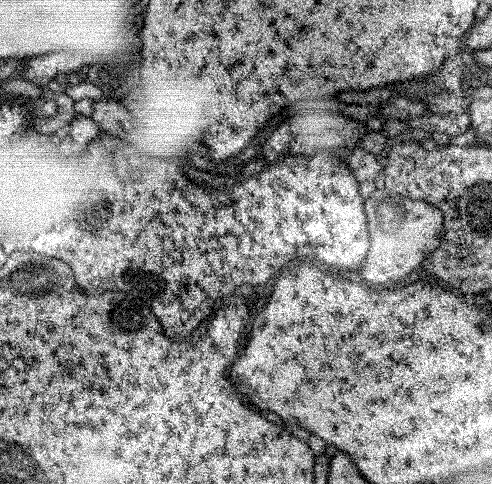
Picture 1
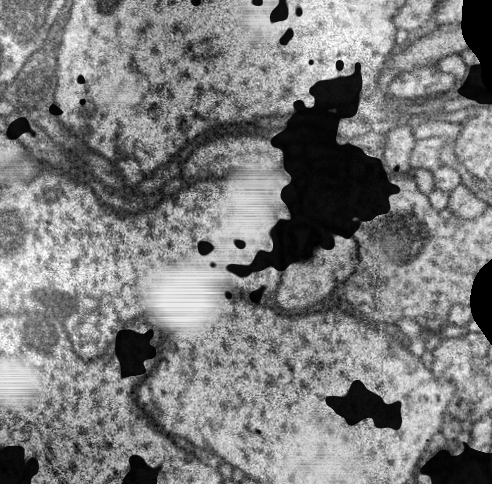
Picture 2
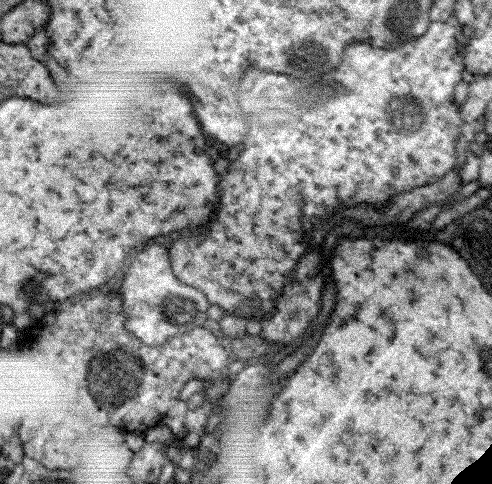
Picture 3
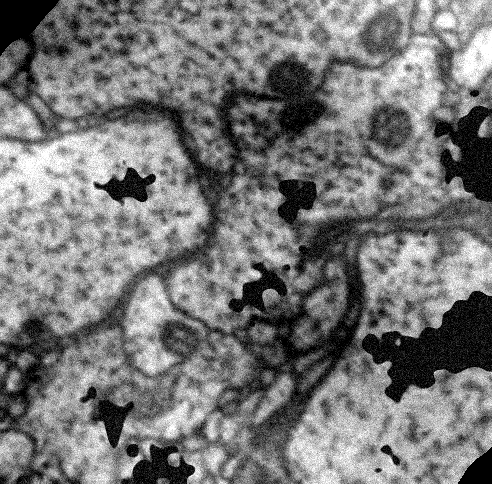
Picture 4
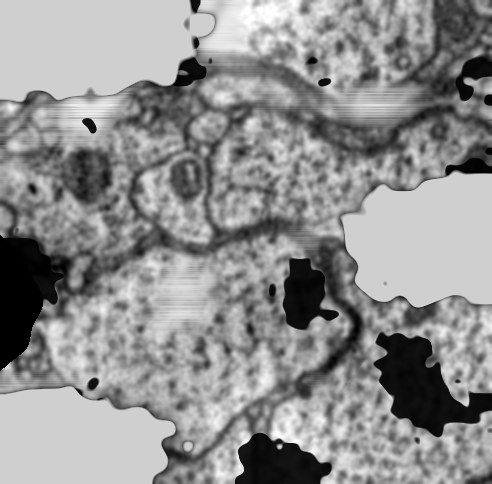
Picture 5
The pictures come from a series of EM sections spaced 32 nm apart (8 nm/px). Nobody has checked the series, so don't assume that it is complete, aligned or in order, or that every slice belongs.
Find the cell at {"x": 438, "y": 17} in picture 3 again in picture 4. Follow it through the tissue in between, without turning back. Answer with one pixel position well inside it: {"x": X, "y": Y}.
{"x": 420, "y": 23}

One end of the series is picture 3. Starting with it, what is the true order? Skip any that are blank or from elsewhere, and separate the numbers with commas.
3, 4, 1, 2, 5

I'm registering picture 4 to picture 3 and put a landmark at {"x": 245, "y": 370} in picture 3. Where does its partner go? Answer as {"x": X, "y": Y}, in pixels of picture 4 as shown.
{"x": 278, "y": 374}

